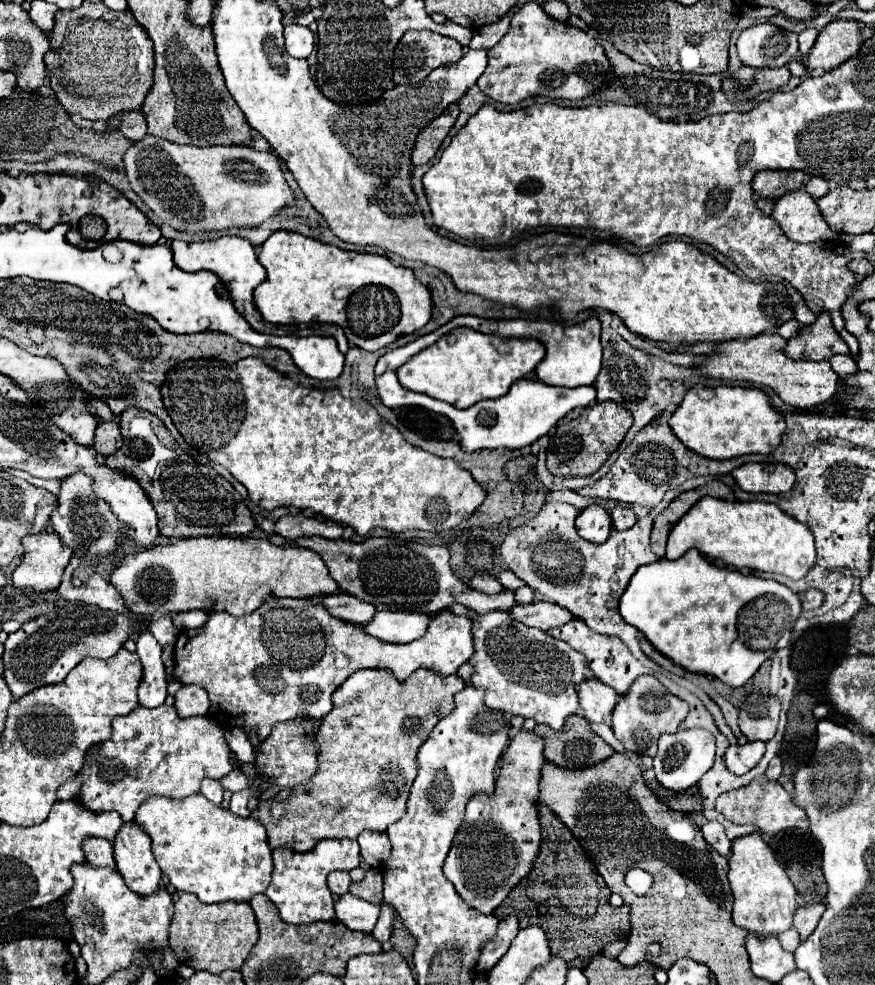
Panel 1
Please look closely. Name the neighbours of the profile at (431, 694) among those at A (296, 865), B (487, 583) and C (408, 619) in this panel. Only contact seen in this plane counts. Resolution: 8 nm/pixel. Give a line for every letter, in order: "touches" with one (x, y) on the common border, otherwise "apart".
A: touches (315, 845)
B: apart
C: apart

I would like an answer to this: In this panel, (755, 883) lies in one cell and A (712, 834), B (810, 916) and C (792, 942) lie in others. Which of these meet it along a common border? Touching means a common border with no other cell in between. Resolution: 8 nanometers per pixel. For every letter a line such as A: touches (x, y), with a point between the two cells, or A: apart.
A: touches (730, 849)
B: touches (793, 916)
C: touches (784, 930)

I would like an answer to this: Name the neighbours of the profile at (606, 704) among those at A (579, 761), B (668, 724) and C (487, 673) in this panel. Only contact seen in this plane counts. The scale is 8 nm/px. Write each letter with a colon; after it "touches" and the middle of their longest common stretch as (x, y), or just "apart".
A: touches (587, 720)
B: touches (615, 705)
C: touches (576, 690)

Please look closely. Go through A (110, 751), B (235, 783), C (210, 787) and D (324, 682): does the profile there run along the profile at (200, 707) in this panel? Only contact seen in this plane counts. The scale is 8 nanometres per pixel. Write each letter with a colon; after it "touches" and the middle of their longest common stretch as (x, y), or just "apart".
A: touches (188, 716)
B: apart
C: apart
D: touches (205, 690)

